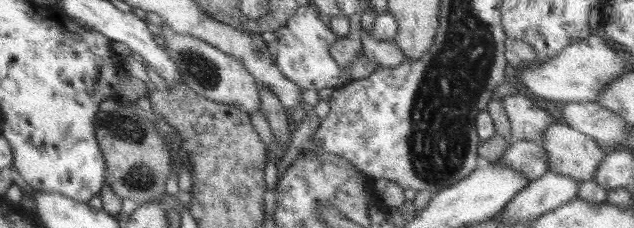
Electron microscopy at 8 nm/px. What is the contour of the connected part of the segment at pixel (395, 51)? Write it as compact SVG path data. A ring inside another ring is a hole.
M362 28L361 48L363 54L377 64L378 69L394 68L405 60L404 53L393 38L378 40Z

